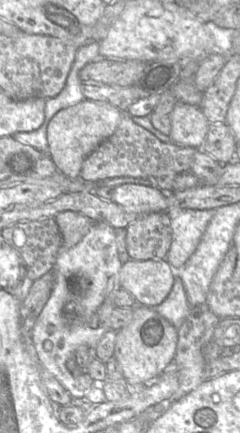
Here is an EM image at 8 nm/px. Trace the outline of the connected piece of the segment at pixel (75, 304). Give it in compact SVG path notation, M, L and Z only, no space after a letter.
M92 222L87 234L76 245L61 247L56 258L52 269L53 289L33 326L32 342L41 368L52 374L73 399L84 397L87 391L93 387L93 379L87 372L73 375L67 369L66 361L81 345L94 349L98 341L108 331L107 326L101 321L101 307L112 292L120 288L118 275L122 265L118 254L116 229L105 222Z

